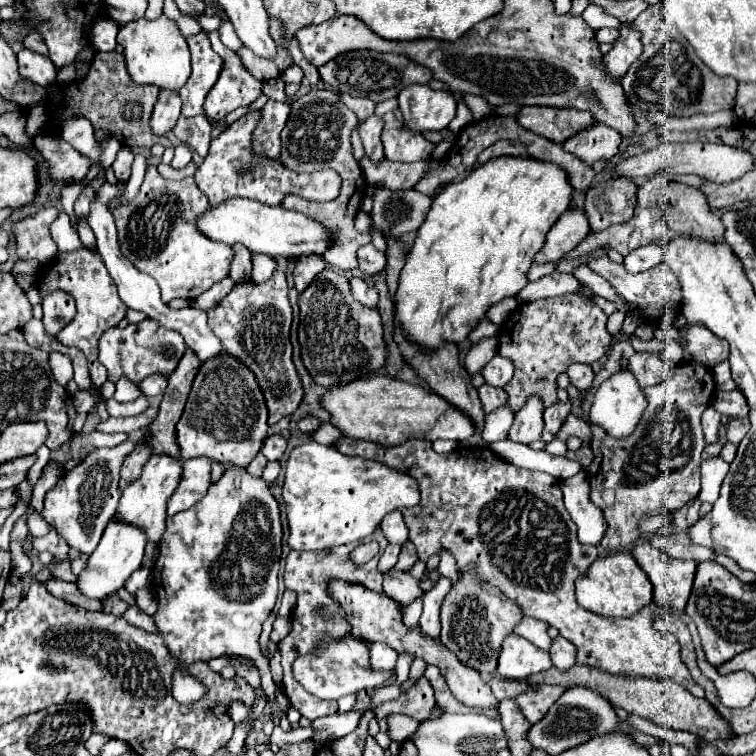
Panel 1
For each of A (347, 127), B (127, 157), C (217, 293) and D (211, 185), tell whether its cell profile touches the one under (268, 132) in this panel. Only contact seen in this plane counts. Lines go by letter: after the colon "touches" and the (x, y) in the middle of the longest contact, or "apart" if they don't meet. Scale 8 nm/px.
A: touches (283, 129)
B: apart
C: apart
D: touches (252, 144)

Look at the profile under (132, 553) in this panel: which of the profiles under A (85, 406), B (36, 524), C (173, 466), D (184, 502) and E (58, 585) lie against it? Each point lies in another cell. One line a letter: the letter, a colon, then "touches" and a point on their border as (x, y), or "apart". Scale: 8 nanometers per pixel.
A: apart
B: apart
C: touches (136, 527)
D: apart
E: touches (87, 595)

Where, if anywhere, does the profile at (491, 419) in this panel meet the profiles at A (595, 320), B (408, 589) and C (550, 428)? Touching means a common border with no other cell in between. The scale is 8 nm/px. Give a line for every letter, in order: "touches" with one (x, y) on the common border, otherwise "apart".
A: touches (509, 406)
B: apart
C: apart

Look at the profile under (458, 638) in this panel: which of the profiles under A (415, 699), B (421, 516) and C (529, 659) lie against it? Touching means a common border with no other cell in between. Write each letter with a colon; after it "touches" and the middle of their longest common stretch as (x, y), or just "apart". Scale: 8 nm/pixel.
A: apart
B: touches (500, 591)
C: touches (500, 649)

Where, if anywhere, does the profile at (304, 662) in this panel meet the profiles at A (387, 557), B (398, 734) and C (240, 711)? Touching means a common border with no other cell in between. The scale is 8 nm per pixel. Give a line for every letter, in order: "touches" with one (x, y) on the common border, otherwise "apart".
A: apart
B: apart
C: apart

